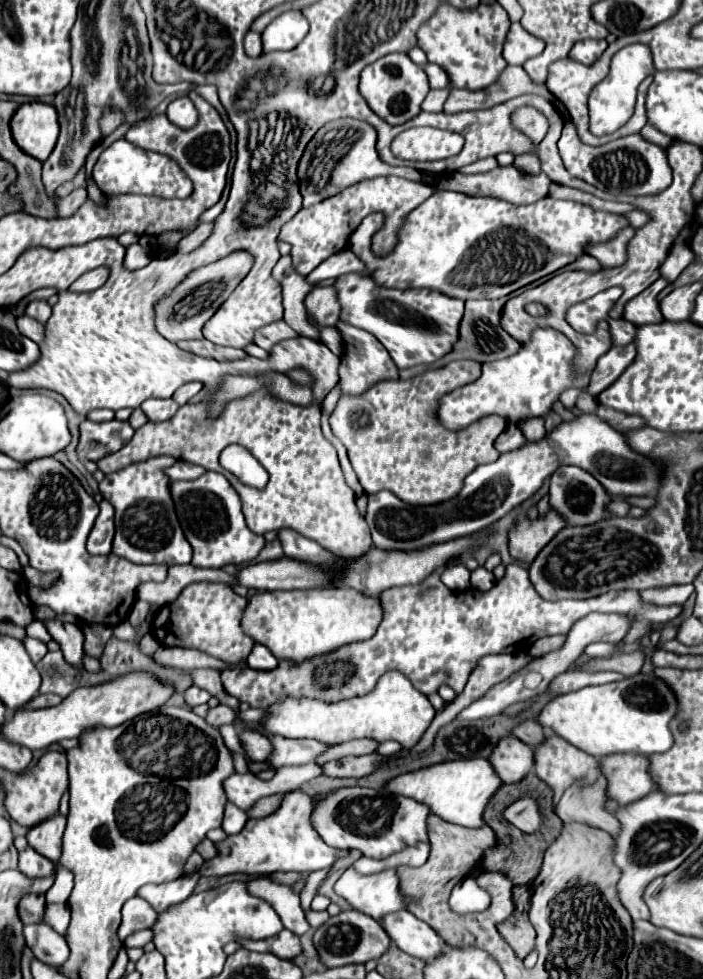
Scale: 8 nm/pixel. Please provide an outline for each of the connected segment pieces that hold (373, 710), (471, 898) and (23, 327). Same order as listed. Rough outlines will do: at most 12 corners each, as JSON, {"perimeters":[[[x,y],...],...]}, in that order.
{"perimeters":[[[387,671],[363,697],[285,697],[265,733],[331,745],[419,743],[435,717],[427,695]],[[467,877],[451,891],[451,911],[485,911],[491,897]],[[29,315],[17,317],[17,327],[31,341],[43,343],[45,325]]]}

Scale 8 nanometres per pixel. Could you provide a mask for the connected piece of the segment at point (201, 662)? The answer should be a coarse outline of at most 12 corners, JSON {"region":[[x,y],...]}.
{"region":[[157,649],[157,661],[181,669],[227,669],[229,663],[197,649]]}

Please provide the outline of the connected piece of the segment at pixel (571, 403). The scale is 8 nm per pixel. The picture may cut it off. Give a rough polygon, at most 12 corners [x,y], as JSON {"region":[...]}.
{"region":[[567,389],[561,393],[565,409],[575,409],[579,389]]}

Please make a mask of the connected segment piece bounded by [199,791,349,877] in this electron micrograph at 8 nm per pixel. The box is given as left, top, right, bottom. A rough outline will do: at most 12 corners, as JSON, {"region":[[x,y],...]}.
{"region":[[285,793],[265,819],[217,843],[205,877],[331,869],[311,797]]}

